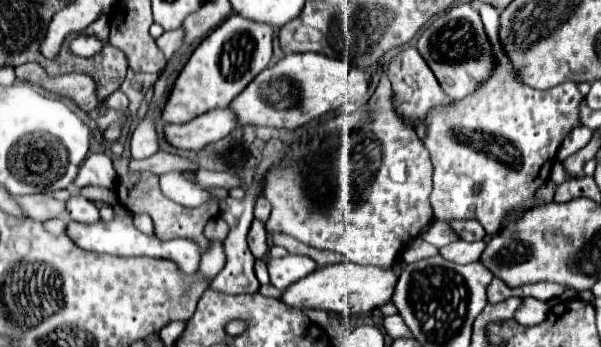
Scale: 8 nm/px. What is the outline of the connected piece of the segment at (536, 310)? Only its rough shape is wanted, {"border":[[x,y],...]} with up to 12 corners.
{"border":[[521,298],[515,312],[519,324],[537,324],[549,312],[547,302]]}

